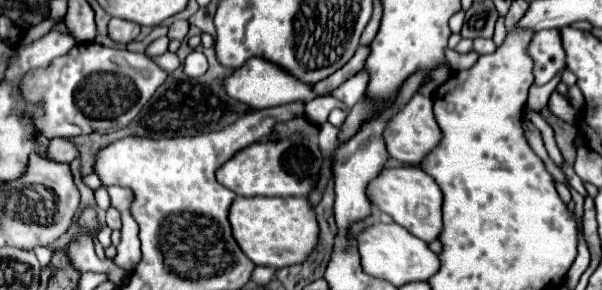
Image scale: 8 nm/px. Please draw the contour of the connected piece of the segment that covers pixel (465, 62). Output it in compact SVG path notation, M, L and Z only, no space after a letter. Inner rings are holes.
M446 48L446 60L452 64L452 70L458 70L458 68L470 68L470 66L478 60L478 54L476 54L476 52L456 54L454 50Z

